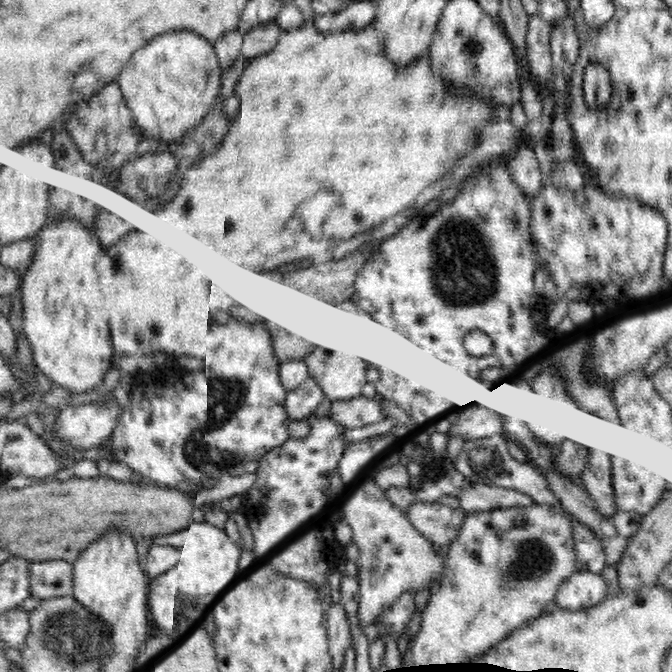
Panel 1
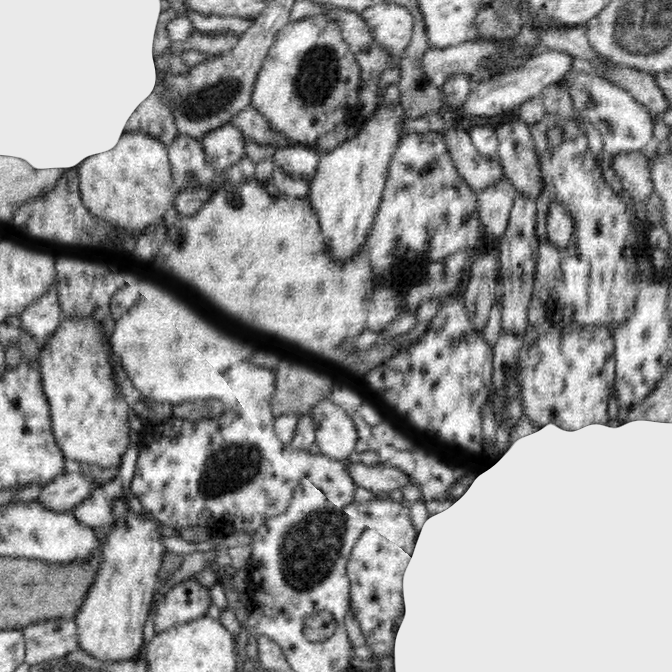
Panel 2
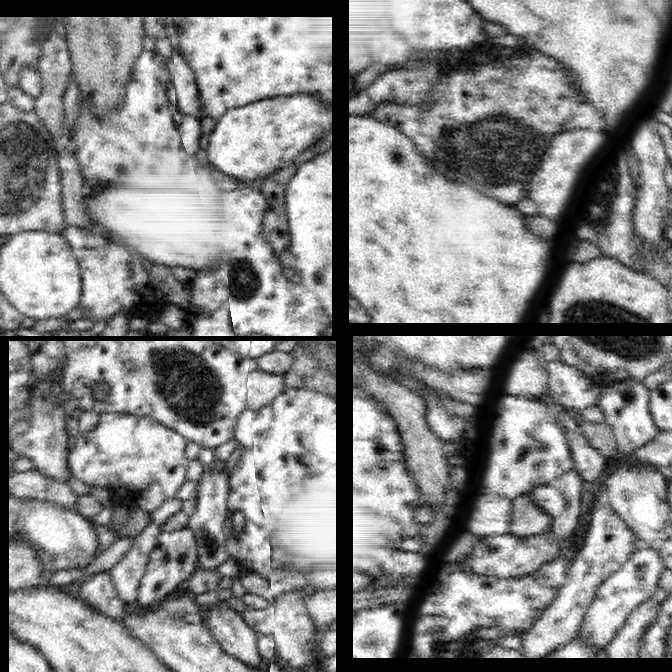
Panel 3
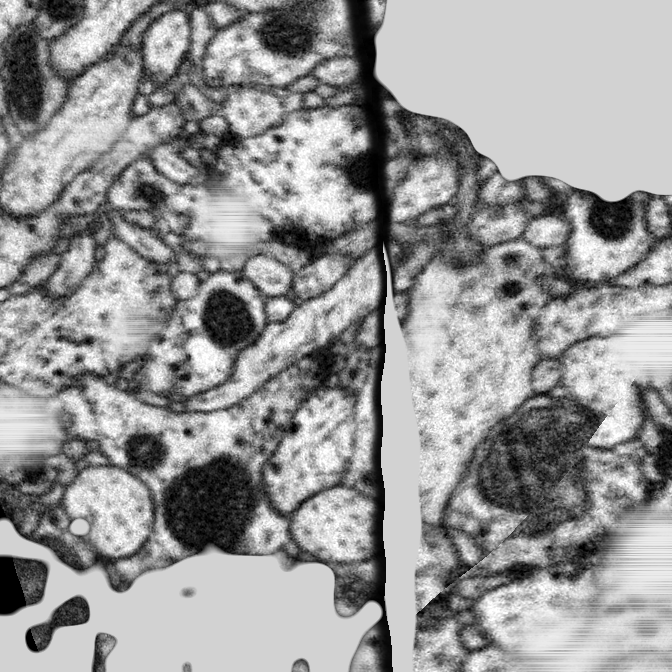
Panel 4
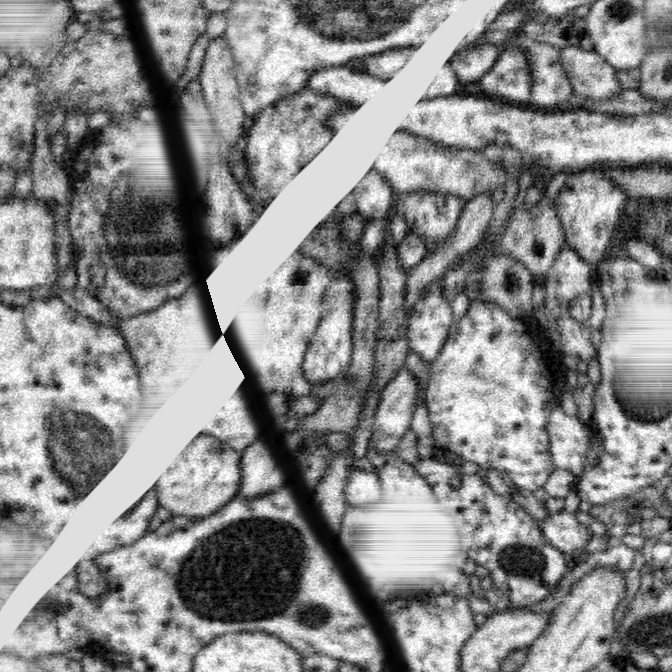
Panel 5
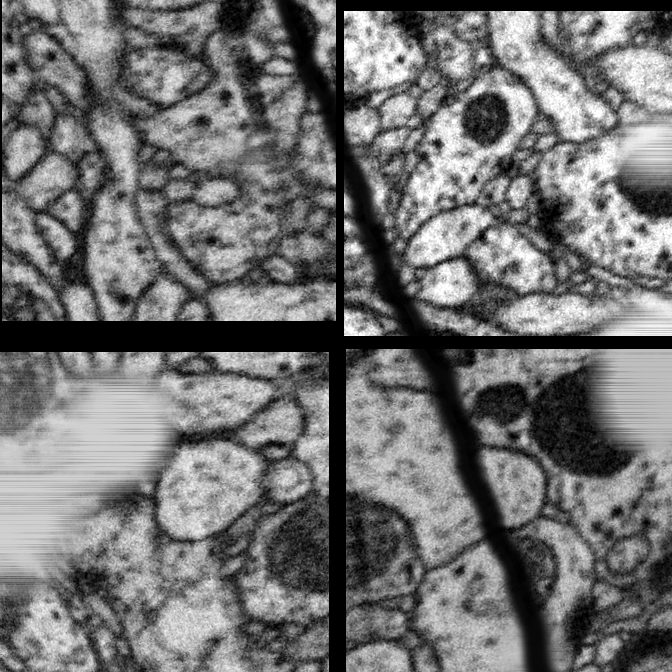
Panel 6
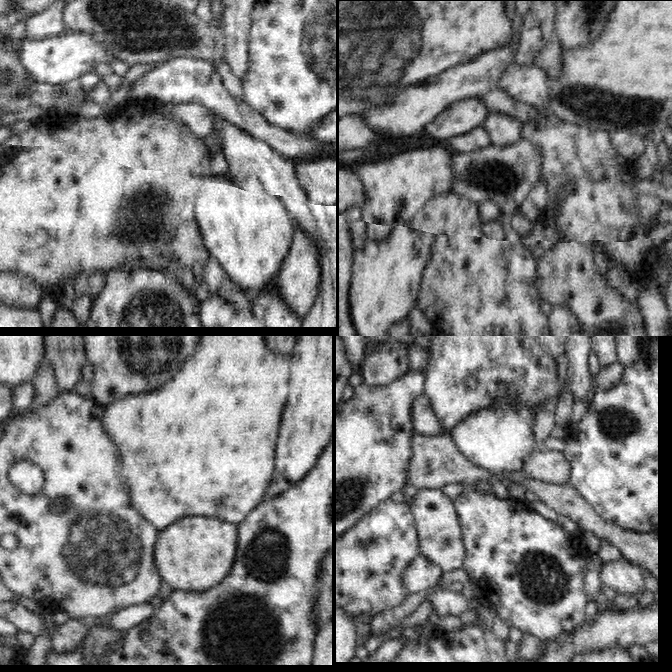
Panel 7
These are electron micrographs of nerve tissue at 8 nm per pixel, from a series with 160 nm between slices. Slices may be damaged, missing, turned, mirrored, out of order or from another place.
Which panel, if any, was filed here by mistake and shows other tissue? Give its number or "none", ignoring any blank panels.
none

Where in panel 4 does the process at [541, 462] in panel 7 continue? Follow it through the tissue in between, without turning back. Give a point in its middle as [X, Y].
[250, 110]

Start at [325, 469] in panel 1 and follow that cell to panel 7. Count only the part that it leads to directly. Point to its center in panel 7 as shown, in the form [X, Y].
[423, 574]

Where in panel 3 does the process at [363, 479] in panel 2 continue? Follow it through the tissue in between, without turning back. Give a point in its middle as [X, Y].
[207, 524]

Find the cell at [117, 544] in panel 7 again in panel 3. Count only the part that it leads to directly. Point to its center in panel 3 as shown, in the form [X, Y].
[271, 37]

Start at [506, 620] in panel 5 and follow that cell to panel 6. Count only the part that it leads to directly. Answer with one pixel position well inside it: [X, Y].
[514, 35]

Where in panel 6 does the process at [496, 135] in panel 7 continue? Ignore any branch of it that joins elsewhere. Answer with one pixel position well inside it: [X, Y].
[54, 174]

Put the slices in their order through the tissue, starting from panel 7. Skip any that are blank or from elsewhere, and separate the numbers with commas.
7, 6, 5, 4, 3, 2, 1

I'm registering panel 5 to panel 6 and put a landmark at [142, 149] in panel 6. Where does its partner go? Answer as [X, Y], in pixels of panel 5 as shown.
[541, 176]

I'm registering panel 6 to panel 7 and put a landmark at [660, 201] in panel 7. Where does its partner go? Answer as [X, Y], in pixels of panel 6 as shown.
[116, 12]

